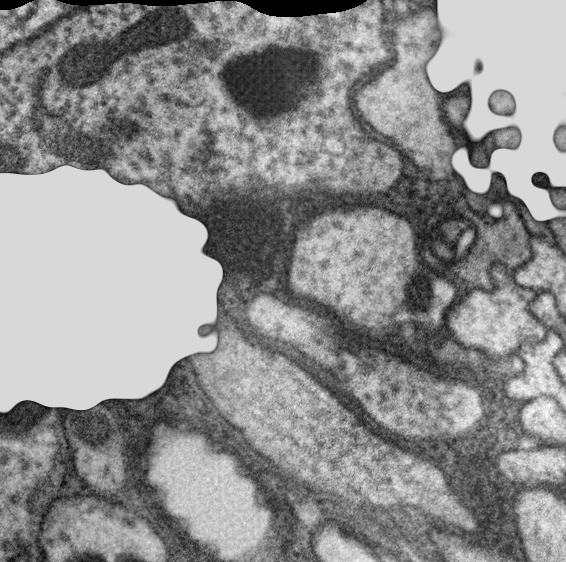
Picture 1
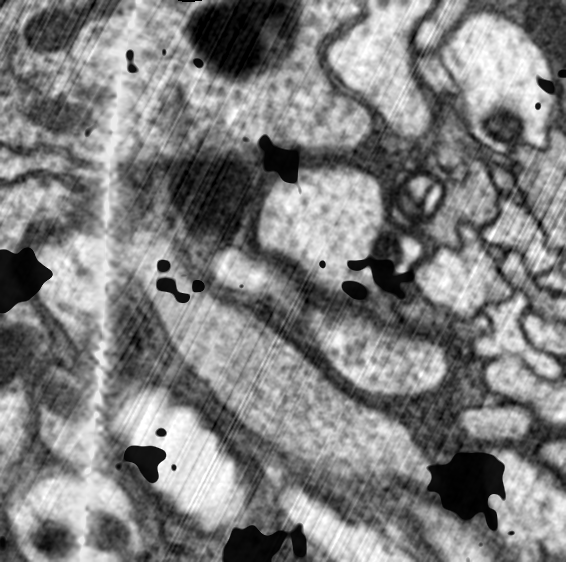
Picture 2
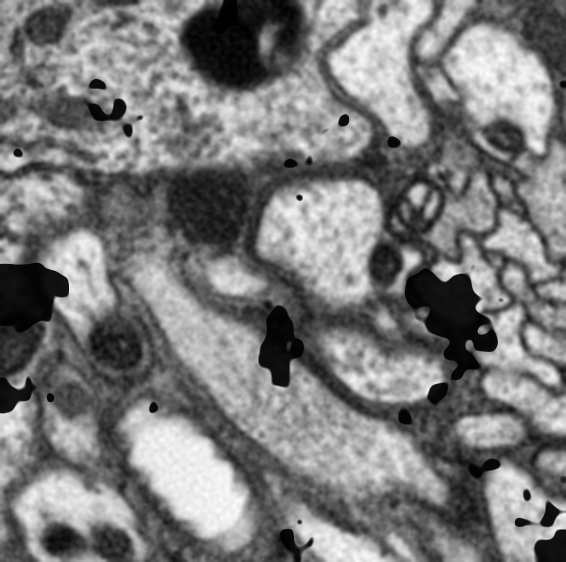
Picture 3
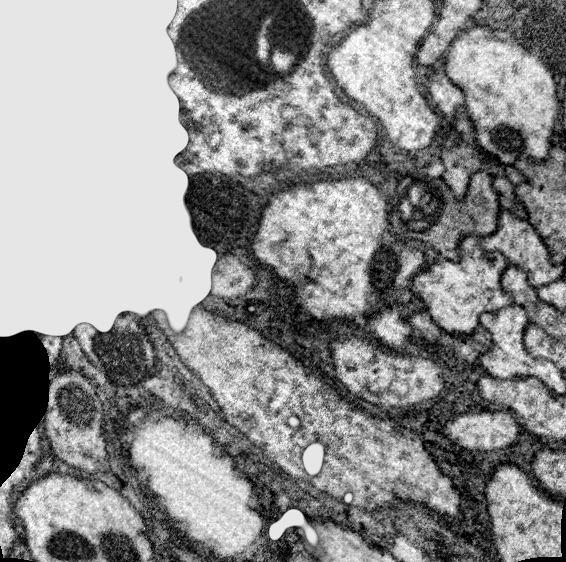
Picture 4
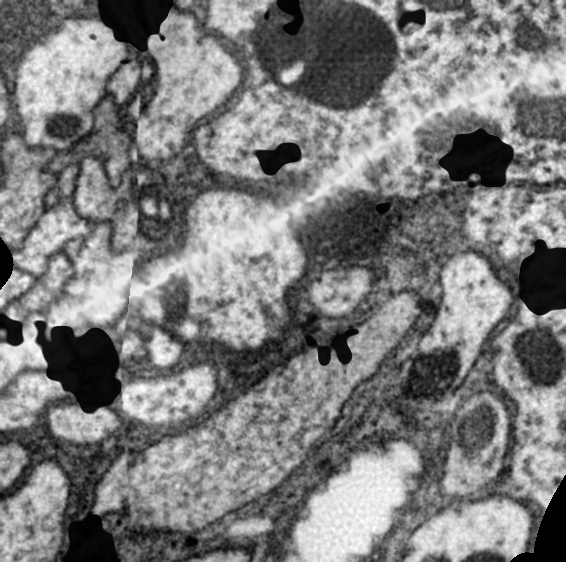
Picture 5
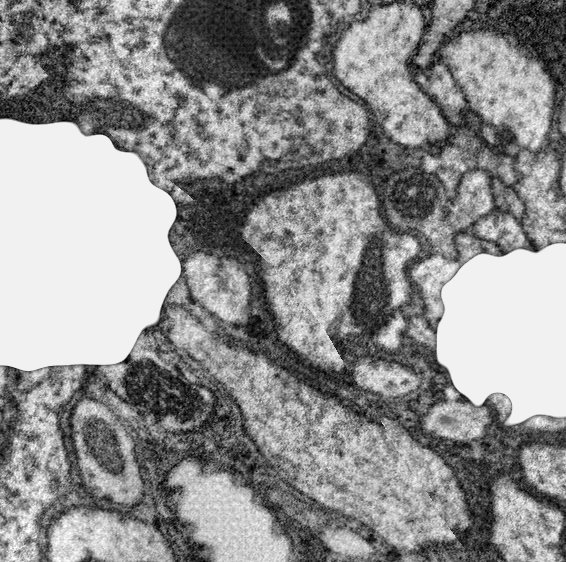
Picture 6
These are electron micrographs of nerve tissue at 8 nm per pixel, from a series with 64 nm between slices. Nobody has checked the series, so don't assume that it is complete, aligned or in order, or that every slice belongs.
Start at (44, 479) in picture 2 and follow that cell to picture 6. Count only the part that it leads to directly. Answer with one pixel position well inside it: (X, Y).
(112, 560)

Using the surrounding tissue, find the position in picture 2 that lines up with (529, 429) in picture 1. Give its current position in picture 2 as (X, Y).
(494, 386)

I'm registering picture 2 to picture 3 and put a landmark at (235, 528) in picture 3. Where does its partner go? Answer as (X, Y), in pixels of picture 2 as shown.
(236, 521)

